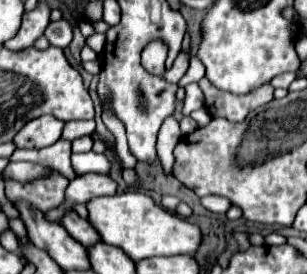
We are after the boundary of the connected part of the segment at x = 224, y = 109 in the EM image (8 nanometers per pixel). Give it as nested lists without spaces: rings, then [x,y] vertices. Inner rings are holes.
[[[204,77],[200,89],[206,97],[206,109],[212,117],[224,117],[228,121],[242,121],[250,111],[272,101],[272,85],[260,85],[246,95],[234,95],[228,91],[212,91],[212,83]]]

